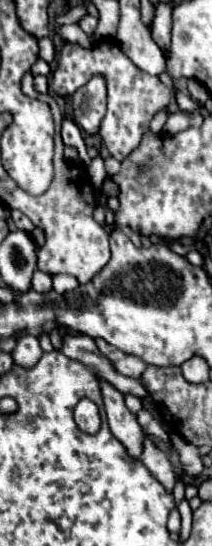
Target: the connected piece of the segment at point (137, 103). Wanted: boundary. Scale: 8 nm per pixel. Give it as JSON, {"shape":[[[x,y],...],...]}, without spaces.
{"shape":[[[115,39],[97,41],[89,49],[77,43],[65,41],[59,51],[57,67],[51,75],[53,77],[49,81],[49,89],[53,91],[53,95],[59,95],[59,97],[73,95],[81,85],[85,85],[85,81],[89,81],[89,77],[103,75],[107,79],[107,117],[101,123],[101,139],[107,151],[117,161],[123,161],[139,145],[141,135],[149,127],[149,121],[153,119],[153,115],[159,109],[167,107],[171,101],[171,89],[167,89],[159,81],[159,77],[153,77],[137,69],[137,65],[129,61],[129,57],[121,51]]]}

